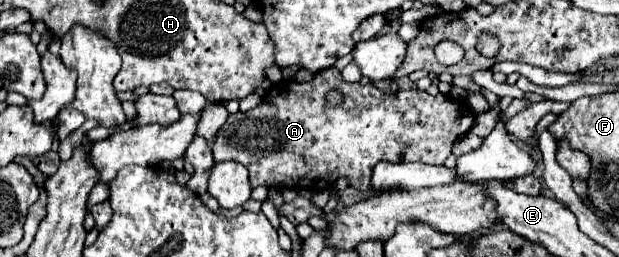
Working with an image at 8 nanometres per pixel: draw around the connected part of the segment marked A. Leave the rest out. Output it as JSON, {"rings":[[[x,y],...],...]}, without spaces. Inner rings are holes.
{"rings":[[[335,67],[323,69],[313,75],[309,83],[285,81],[285,85],[273,85],[271,93],[279,93],[273,99],[265,99],[255,109],[247,113],[233,113],[227,117],[225,125],[213,139],[213,157],[215,161],[237,161],[249,169],[251,187],[293,187],[293,189],[307,189],[311,193],[327,191],[339,177],[347,177],[349,185],[359,191],[369,191],[371,173],[377,161],[423,161],[429,165],[443,165],[445,159],[451,155],[453,143],[465,135],[473,123],[475,115],[467,107],[465,101],[453,101],[447,95],[429,95],[419,89],[397,91],[397,93],[383,93],[373,83],[347,83],[343,81],[341,73]],[[329,89],[339,89],[345,95],[341,107],[329,109],[325,107],[323,95]]]}

